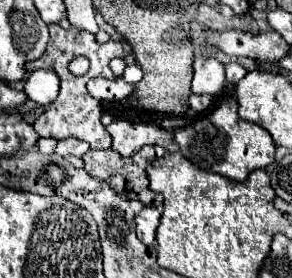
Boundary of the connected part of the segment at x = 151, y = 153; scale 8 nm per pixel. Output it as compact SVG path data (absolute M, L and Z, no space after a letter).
M145 146L141 148L133 158L121 158L121 154L117 154L115 150L89 150L83 160L85 160L85 170L89 174L93 174L95 178L103 178L105 182L109 182L109 186L113 186L113 190L117 190L119 194L127 194L133 196L135 200L141 200L145 206L153 206L157 210L163 208L163 196L155 194L149 188L149 178L147 178L147 166L153 160L159 160L161 156L165 156L165 148L161 146Z

